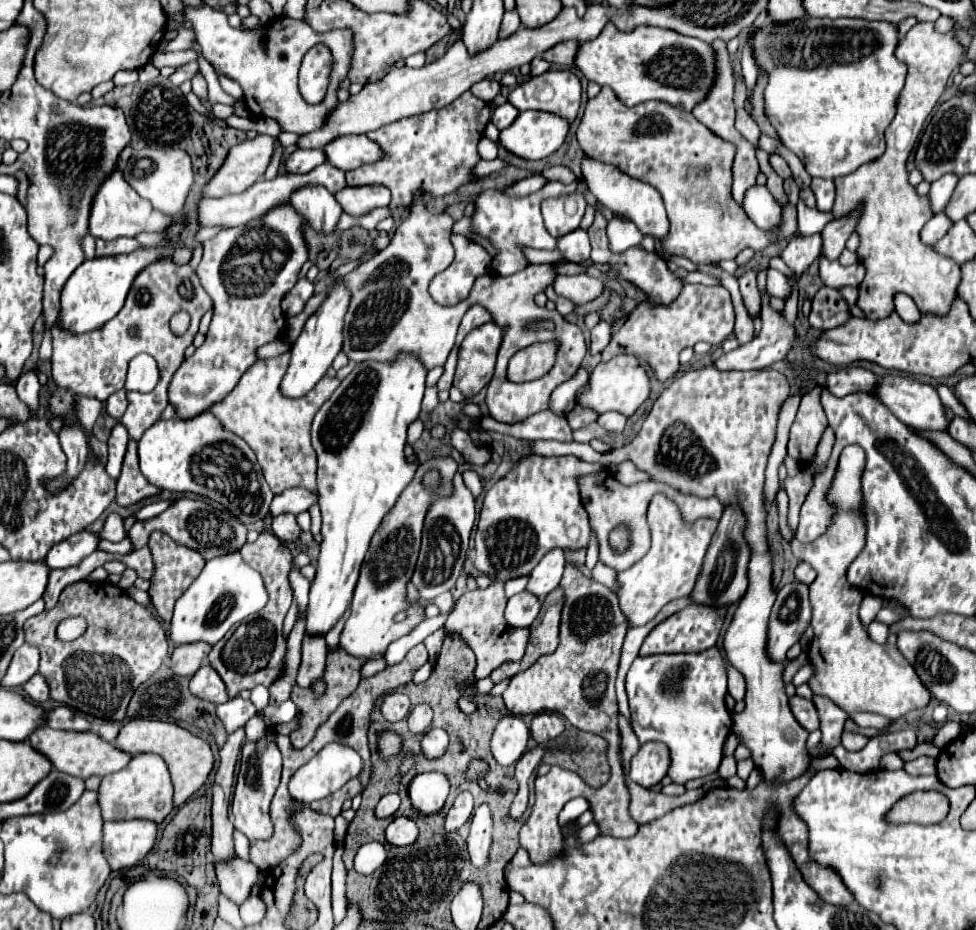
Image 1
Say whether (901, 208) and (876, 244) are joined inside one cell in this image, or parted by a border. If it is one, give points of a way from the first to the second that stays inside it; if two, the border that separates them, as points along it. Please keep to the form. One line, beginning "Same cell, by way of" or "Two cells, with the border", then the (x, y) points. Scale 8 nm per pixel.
Same cell, by way of (888, 225)

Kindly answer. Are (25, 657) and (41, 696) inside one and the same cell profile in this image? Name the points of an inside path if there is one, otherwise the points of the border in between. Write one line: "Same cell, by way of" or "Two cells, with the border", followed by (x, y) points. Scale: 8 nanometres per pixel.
Two cells, with the border (21, 689), (23, 685), (26, 682), (28, 682), (28, 680), (30, 680), (32, 676), (34, 676), (34, 674), (39, 673)

